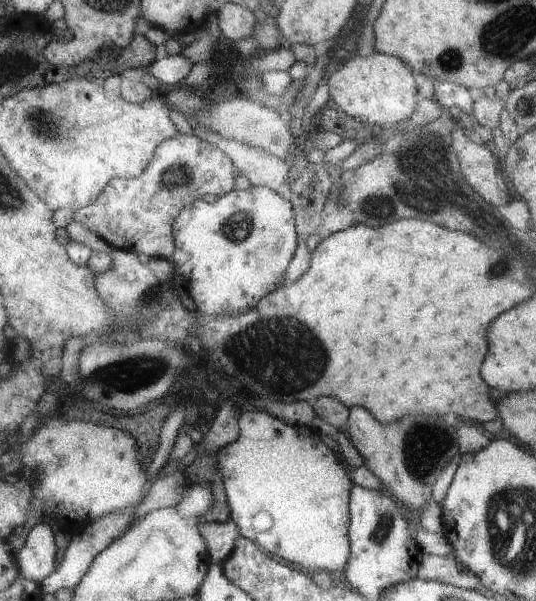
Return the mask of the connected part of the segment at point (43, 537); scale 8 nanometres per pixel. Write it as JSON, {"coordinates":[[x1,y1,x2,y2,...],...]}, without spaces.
{"coordinates":[[41,523,32,528,25,545,18,553,21,574,41,584,57,569,57,544,51,525]]}

